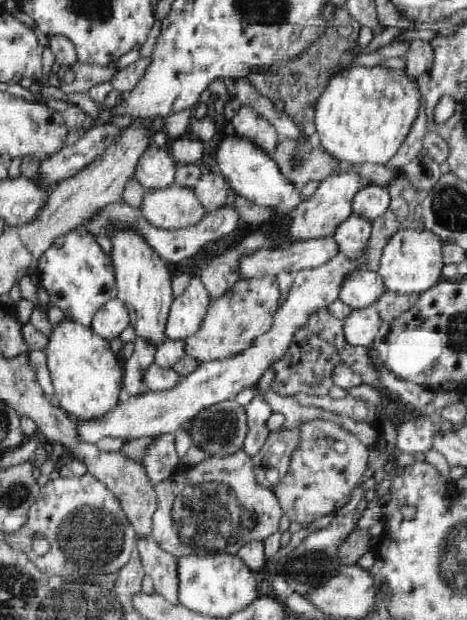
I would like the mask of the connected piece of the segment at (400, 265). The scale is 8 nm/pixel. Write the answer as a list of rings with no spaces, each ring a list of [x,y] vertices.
[[[406,225],[405,228],[397,230],[389,238],[387,245],[383,247],[378,272],[383,278],[387,290],[401,295],[413,295],[416,293],[419,296],[444,280],[442,275],[445,264],[442,254],[442,242],[438,235],[427,229],[418,231]]]

